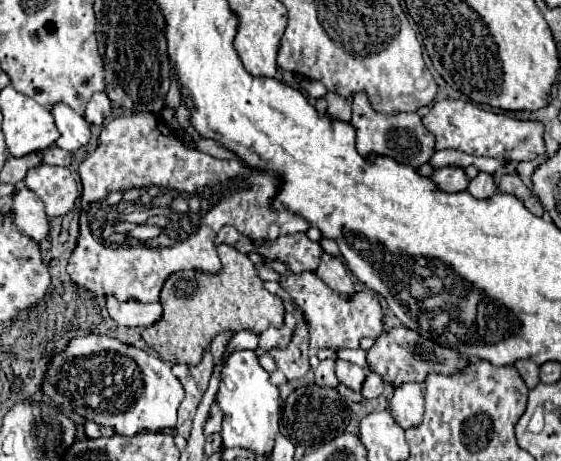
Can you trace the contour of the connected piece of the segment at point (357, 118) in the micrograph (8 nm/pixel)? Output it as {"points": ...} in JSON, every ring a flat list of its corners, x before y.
{"points":[[356,94,352,102,352,120,350,124,356,130,356,148,364,158,370,156,390,156,400,164,418,168,430,160,434,154,434,136,422,126,418,114,380,114,372,110,368,98,364,94]]}

